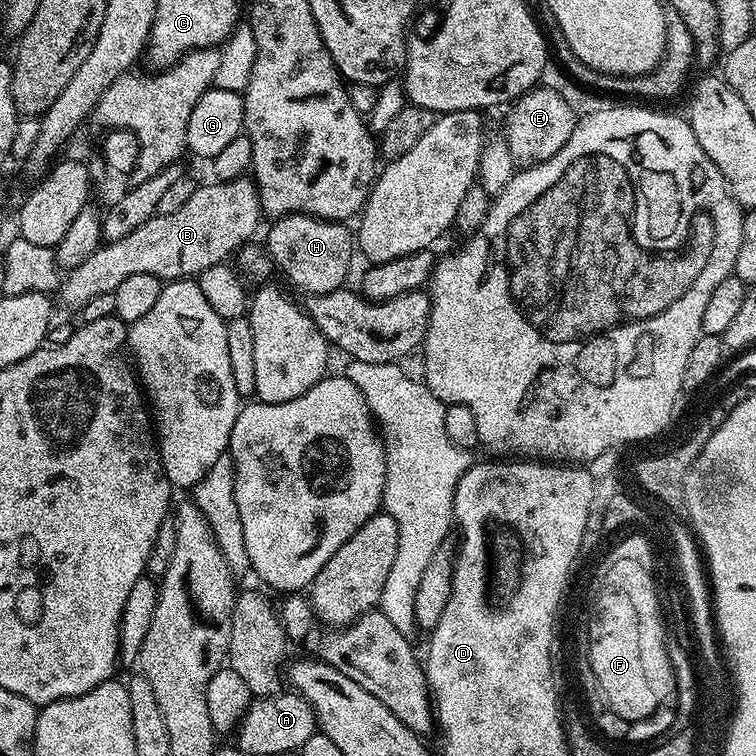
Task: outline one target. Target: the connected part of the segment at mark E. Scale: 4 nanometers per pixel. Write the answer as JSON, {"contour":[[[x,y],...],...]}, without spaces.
{"contour":[[[544,87],[532,88],[507,109],[508,121],[504,124],[502,135],[510,146],[510,158],[514,158],[520,168],[529,168],[532,164],[546,162],[546,158],[554,158],[554,154],[570,142],[570,134],[578,119],[578,112],[568,105],[562,93]]]}

